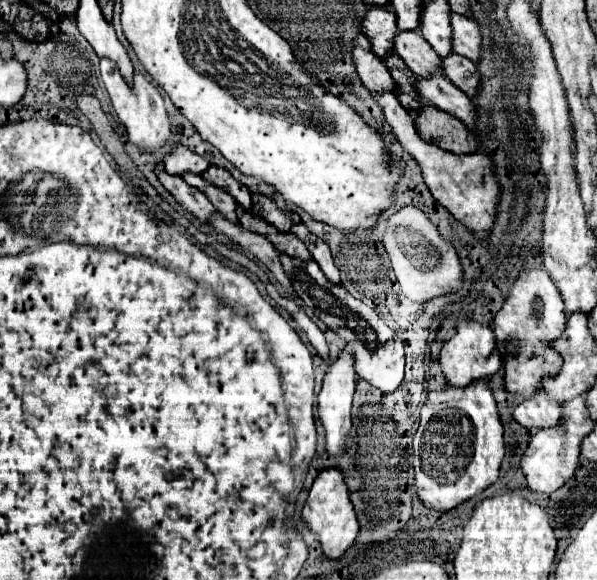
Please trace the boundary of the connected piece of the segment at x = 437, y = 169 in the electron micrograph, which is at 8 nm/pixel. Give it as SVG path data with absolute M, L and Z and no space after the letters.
M373 92L371 96L381 106L385 122L391 126L391 132L395 134L403 150L417 160L423 172L423 180L431 190L433 198L441 206L445 206L459 222L463 222L469 230L473 230L479 238L483 238L483 234L487 234L493 226L493 212L499 198L499 184L491 176L491 168L493 168L491 160L477 152L459 156L459 154L441 150L439 146L433 146L429 142L423 142L415 132L411 114L397 102L397 98L393 98L393 92Z

